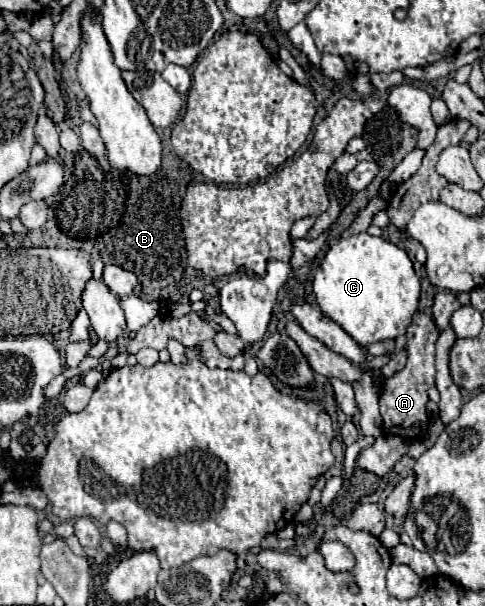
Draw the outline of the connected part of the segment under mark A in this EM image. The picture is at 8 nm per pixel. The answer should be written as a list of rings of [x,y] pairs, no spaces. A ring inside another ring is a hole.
[[[417,312],[413,316],[411,326],[407,328],[407,338],[407,364],[399,374],[385,380],[379,406],[385,430],[389,434],[397,434],[403,438],[419,438],[425,434],[429,422],[425,404],[427,390],[435,384],[435,342],[439,338],[439,330],[431,316]]]

